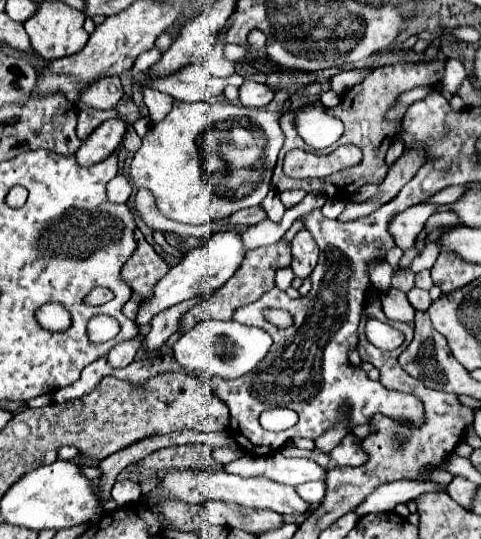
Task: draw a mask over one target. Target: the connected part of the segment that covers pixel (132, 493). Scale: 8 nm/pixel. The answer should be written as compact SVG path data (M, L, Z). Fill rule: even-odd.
M121 479L115 483L113 487L113 501L117 501L119 507L127 505L127 503L133 503L141 497L141 485L135 483L135 481L129 481L129 479Z

